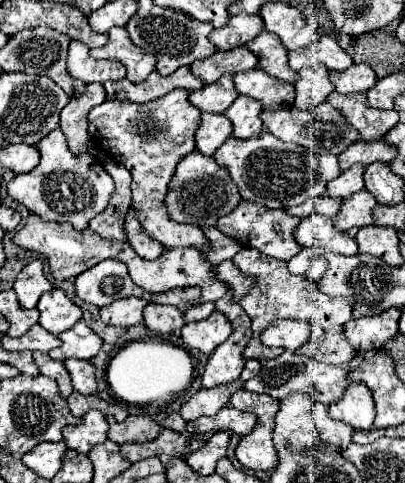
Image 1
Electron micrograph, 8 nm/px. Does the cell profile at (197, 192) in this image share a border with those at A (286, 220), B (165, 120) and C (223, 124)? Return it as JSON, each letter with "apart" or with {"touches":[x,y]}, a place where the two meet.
{"A":{"touches":[228,213]},"B":{"touches":[166,193]},"C":{"touches":[203,154]}}

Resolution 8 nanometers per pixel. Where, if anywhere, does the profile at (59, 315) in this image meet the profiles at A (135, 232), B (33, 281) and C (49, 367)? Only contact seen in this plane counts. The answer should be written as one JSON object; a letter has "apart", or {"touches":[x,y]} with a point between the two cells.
{"A":"apart","B":{"touches":[42,294]},"C":"apart"}

